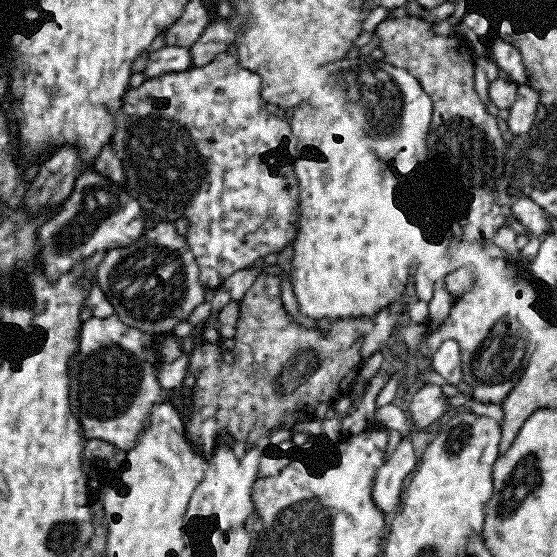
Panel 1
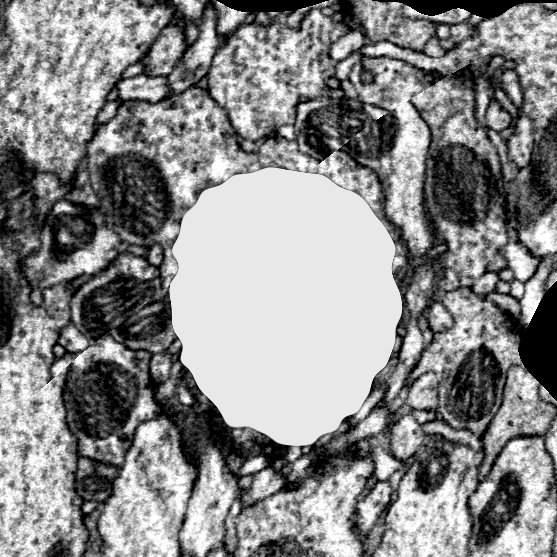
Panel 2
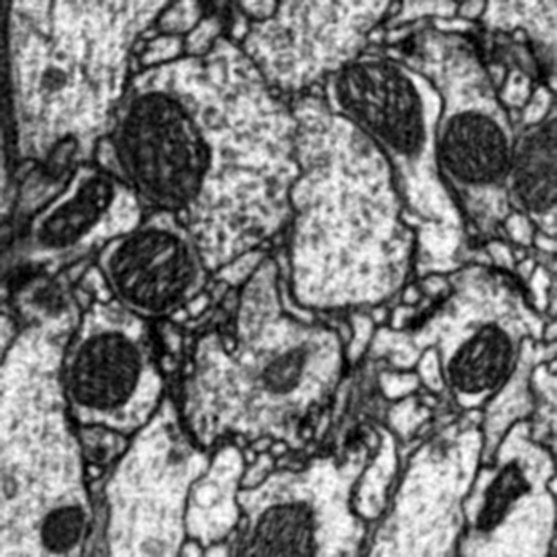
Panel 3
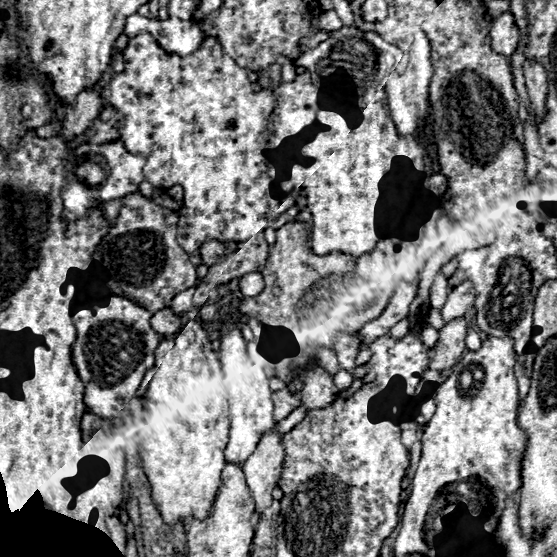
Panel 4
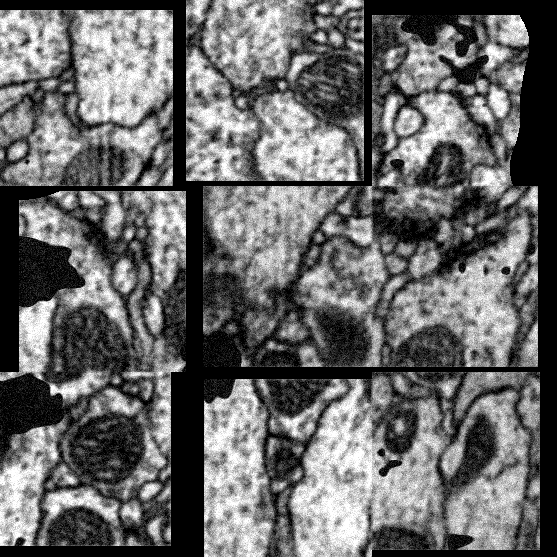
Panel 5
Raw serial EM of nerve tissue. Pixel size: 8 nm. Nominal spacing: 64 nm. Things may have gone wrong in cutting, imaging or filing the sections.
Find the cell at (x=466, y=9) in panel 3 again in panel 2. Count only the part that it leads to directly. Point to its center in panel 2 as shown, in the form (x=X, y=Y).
(x=460, y=32)

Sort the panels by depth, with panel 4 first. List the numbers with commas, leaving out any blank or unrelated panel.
4, 5, 2, 1, 3

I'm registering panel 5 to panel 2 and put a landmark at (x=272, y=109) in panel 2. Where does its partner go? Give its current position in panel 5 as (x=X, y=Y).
(x=264, y=63)

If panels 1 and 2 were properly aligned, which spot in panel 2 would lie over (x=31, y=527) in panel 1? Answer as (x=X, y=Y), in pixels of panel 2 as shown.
(x=24, y=549)

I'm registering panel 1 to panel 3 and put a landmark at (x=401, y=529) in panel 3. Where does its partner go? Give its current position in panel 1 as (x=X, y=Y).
(x=414, y=525)

